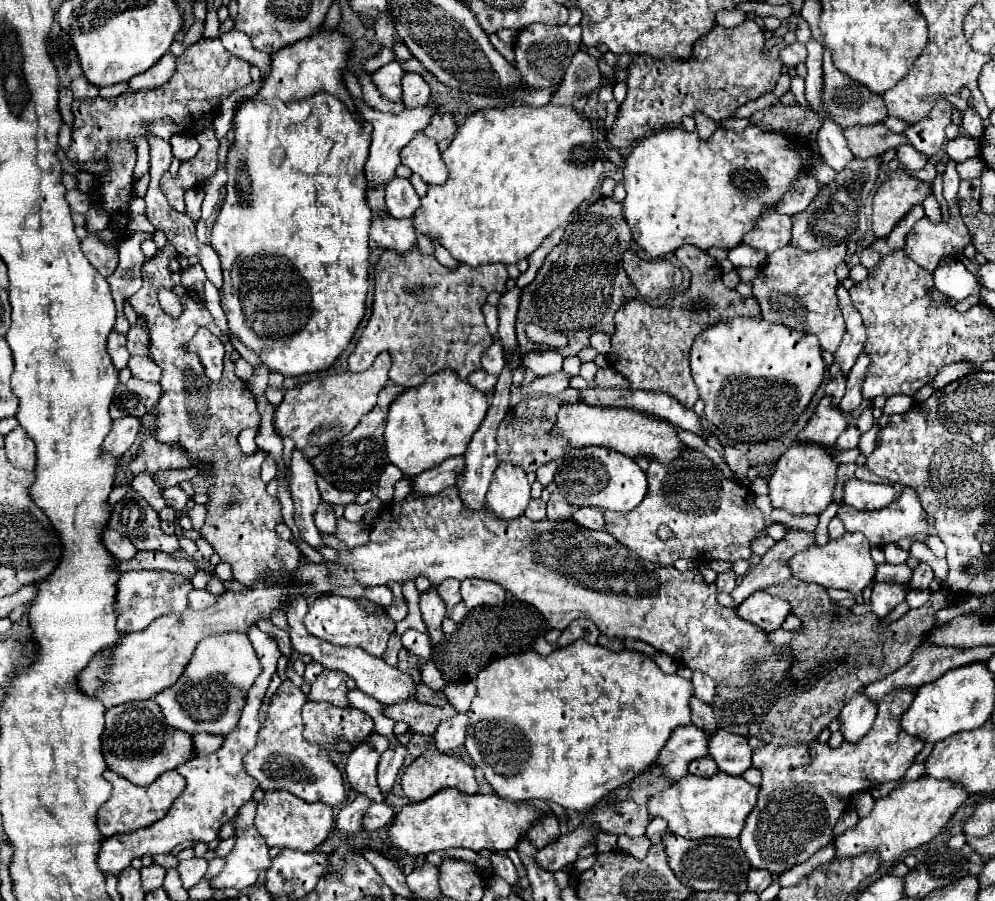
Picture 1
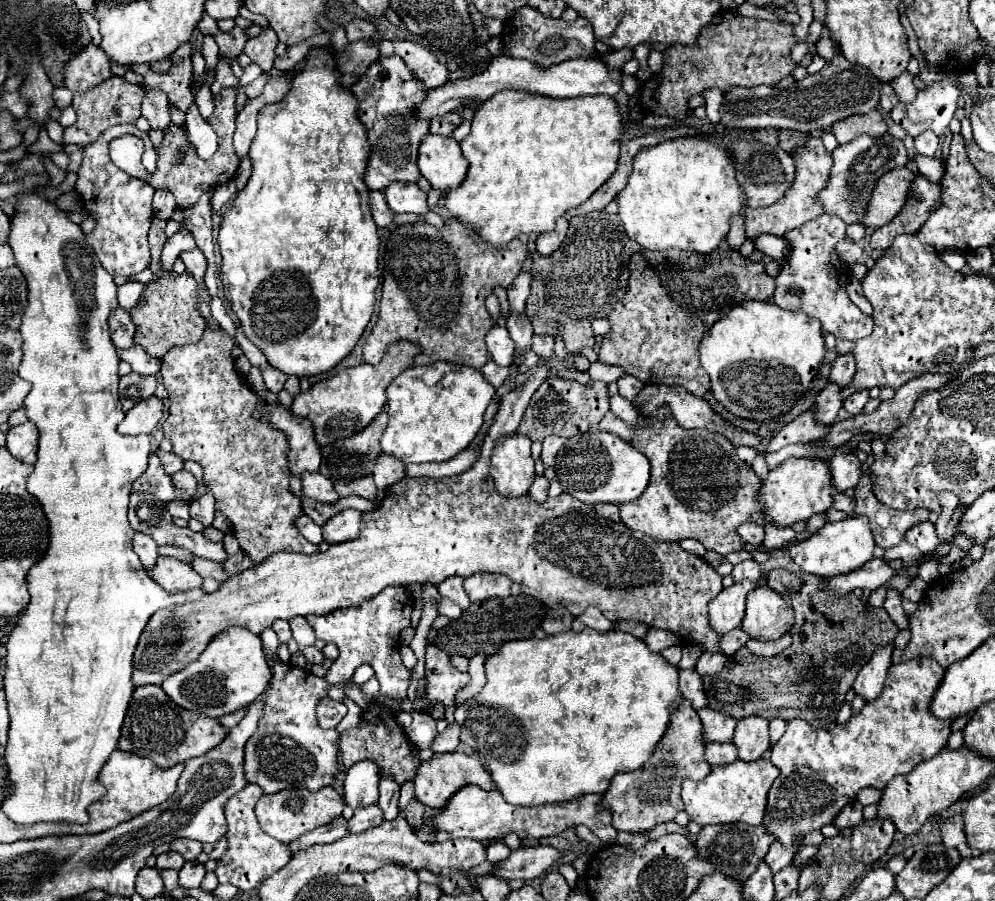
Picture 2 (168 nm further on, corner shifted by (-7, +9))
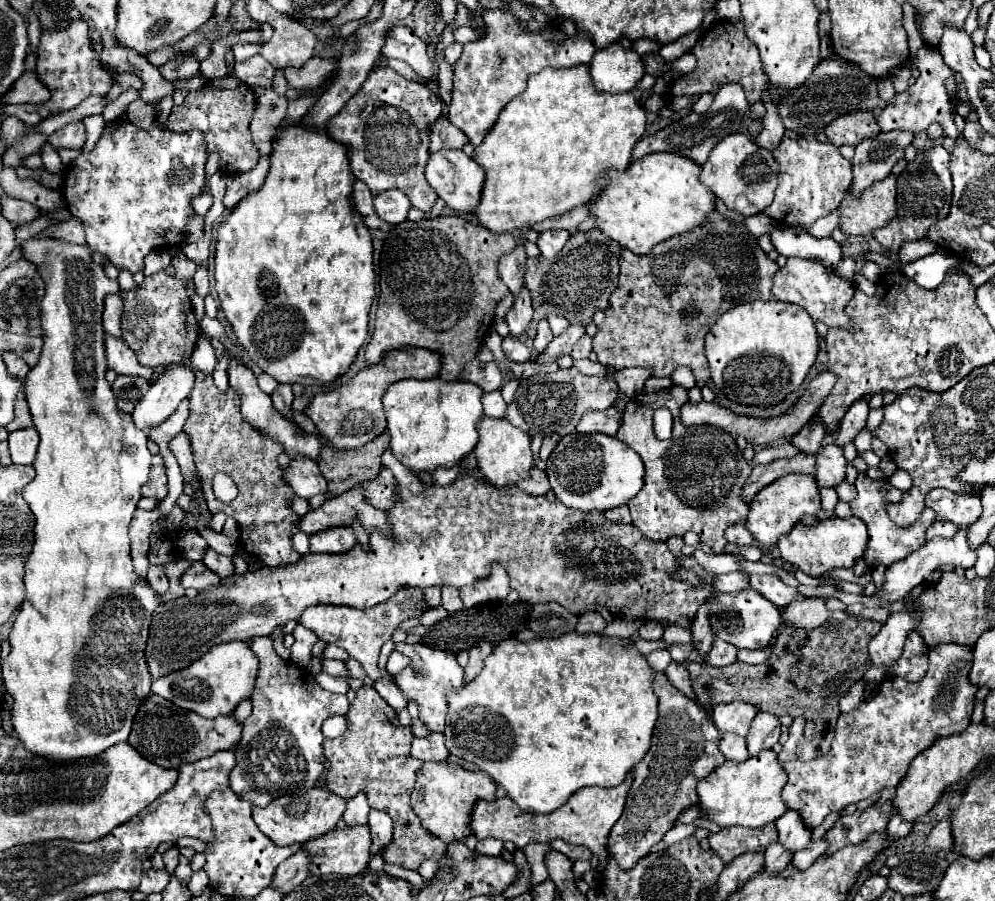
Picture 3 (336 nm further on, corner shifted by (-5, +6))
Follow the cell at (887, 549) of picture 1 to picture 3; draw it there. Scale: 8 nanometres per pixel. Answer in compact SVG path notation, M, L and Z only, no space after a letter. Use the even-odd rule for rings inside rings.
M934 521L928 531L926 531L926 541L934 539L934 537L952 537L956 533L956 525L948 523L948 521Z

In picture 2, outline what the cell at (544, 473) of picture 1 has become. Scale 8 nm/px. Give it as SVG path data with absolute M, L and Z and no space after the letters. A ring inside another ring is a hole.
M548 436L543 440L540 458L542 458L544 466L554 466L554 458L556 458L558 450L562 448L562 444L564 444L564 438L558 438L558 436Z

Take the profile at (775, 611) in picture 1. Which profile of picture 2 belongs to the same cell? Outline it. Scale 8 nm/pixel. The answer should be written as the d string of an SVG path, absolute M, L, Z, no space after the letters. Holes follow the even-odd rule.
M758 584L748 592L746 614L740 628L752 640L778 640L792 628L792 610L782 600L782 596L772 592L772 588Z

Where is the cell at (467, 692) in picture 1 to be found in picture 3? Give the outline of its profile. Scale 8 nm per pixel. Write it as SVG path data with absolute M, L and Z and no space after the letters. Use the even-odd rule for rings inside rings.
M396 643L396 651L412 659L412 667L404 669L402 673L396 675L398 689L406 695L406 699L416 701L420 705L420 719L426 723L430 731L444 731L446 727L446 695L452 689L458 689L464 685L464 669L458 665L456 655L440 649L432 649L424 643L408 645L408 643Z

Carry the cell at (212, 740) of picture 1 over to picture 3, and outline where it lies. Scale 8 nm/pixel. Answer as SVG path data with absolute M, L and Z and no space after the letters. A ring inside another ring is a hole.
M246 699L246 701L242 701L242 703L232 711L232 717L242 725L242 723L246 721L246 717L250 715L250 711L252 711L252 705L250 705L250 699Z

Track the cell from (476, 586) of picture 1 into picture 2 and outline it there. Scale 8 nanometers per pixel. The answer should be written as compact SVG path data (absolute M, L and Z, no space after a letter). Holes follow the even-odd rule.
M476 574L464 580L464 590L470 602L488 600L488 598L506 598L510 596L510 580L504 574Z

